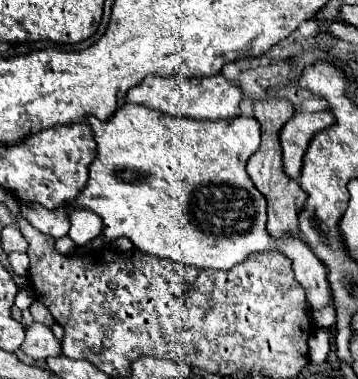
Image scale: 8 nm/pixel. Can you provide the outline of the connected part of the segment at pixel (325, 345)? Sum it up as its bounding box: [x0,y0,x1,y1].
[308,329,331,361]

